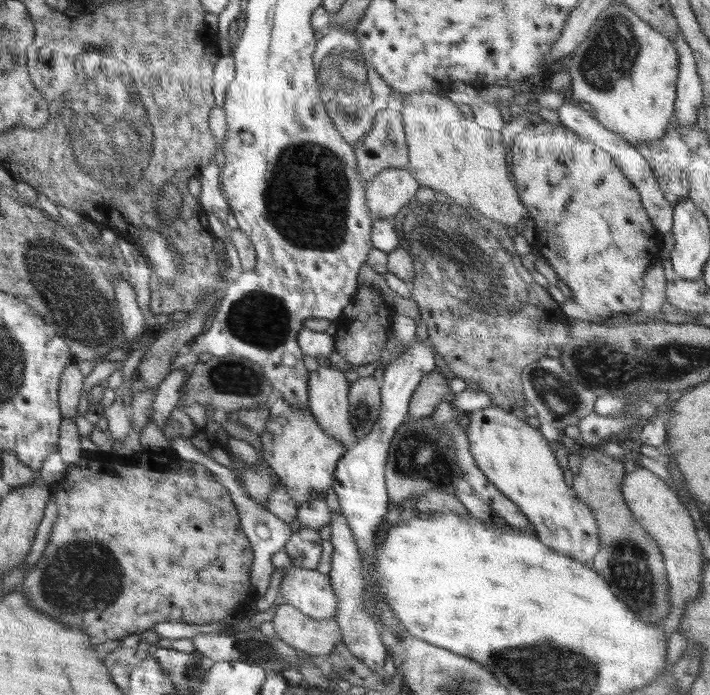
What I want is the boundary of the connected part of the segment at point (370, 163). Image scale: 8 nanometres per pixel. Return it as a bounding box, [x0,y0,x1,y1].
[353,108,409,182]

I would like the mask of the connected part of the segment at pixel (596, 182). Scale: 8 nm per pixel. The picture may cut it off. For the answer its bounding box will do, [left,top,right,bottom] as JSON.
[511,119,663,324]

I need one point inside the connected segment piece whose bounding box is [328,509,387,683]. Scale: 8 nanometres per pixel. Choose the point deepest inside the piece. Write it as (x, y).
(360, 634)

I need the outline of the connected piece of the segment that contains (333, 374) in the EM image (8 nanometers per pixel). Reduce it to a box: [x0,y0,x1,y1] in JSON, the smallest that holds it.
[308,362,358,449]

